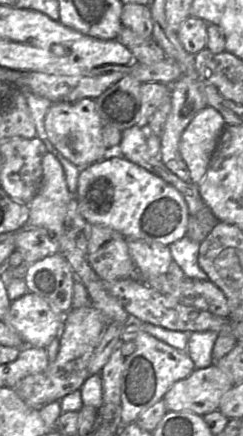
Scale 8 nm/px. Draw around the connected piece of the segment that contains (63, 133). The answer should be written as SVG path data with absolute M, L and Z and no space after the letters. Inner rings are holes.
M93 99L52 103L46 113L44 124L47 139L53 147L80 169L111 156L111 151L103 142L103 124Z

